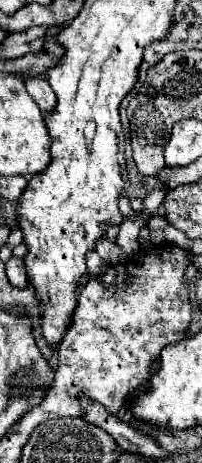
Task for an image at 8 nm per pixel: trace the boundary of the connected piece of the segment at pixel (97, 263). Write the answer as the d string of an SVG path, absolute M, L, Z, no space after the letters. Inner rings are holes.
M96 251L88 253L86 256L86 265L88 267L88 273L93 277L101 275L108 268L108 265L99 255L97 255Z

